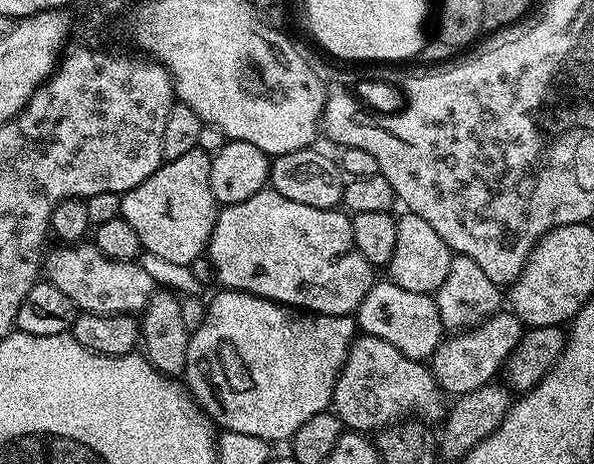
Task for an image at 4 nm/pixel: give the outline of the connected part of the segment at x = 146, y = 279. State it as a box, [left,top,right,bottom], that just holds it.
[42,244,158,315]

